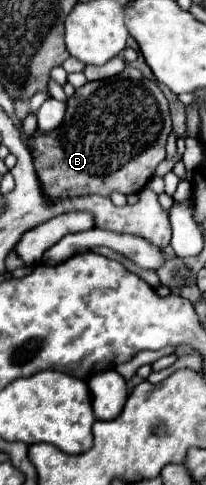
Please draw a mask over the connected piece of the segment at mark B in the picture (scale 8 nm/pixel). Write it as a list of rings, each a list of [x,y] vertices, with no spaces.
[[[127,66],[125,72],[97,82],[87,82],[87,86],[77,88],[67,102],[67,112],[63,124],[53,130],[53,134],[35,134],[33,140],[33,158],[37,176],[43,184],[43,190],[51,198],[67,196],[85,196],[99,194],[111,196],[111,192],[121,194],[139,194],[147,182],[153,178],[157,164],[165,158],[165,142],[171,132],[171,114],[163,92],[155,82],[147,80],[137,68]]]

